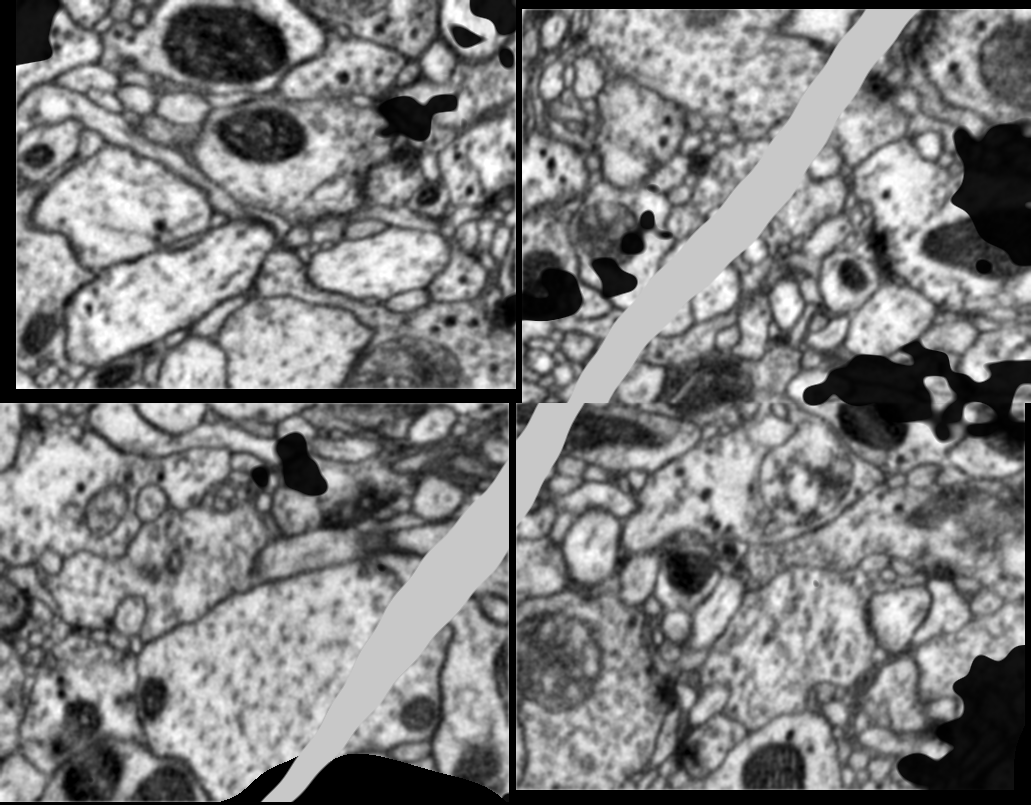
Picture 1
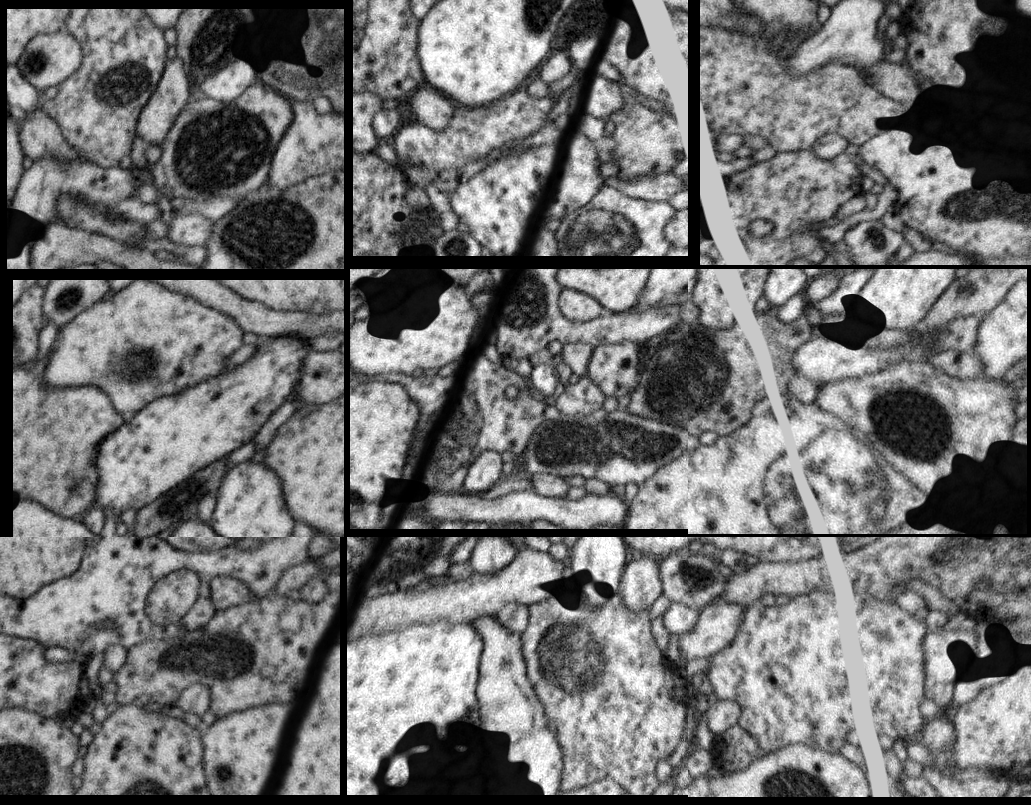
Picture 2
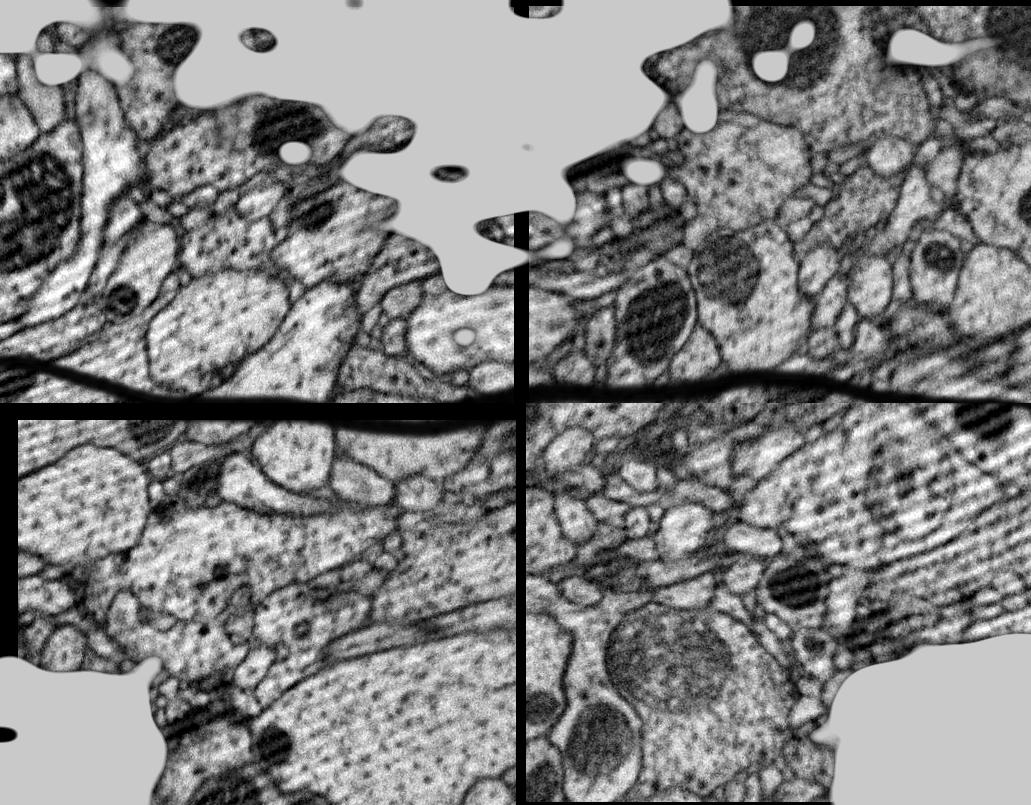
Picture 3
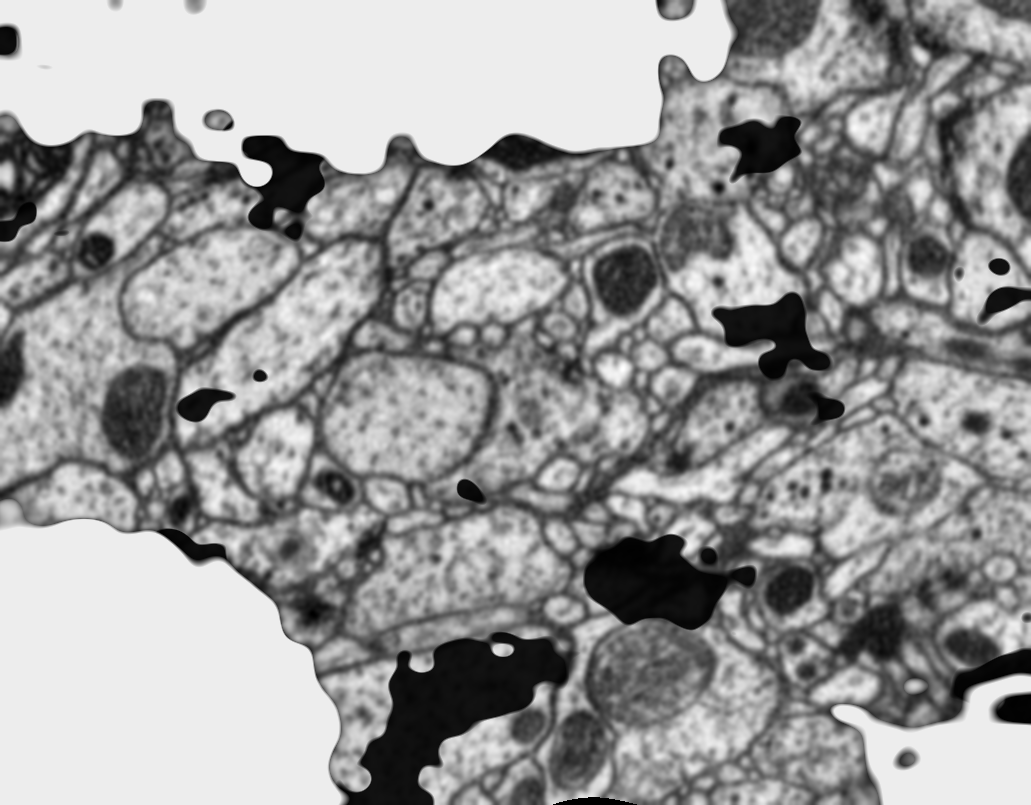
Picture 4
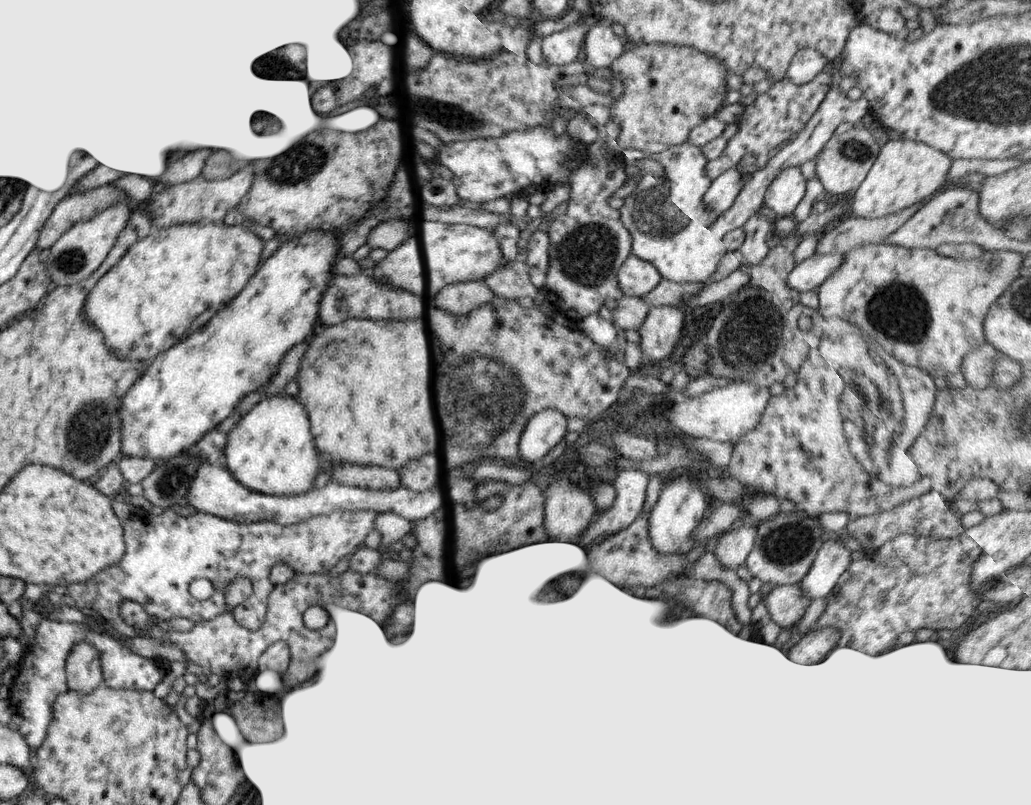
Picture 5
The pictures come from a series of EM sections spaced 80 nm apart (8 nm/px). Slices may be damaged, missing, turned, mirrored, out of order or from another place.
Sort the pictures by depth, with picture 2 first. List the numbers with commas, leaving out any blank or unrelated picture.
2, 1, 5, 3, 4

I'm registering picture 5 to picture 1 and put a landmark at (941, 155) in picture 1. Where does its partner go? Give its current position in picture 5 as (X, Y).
(902, 22)

